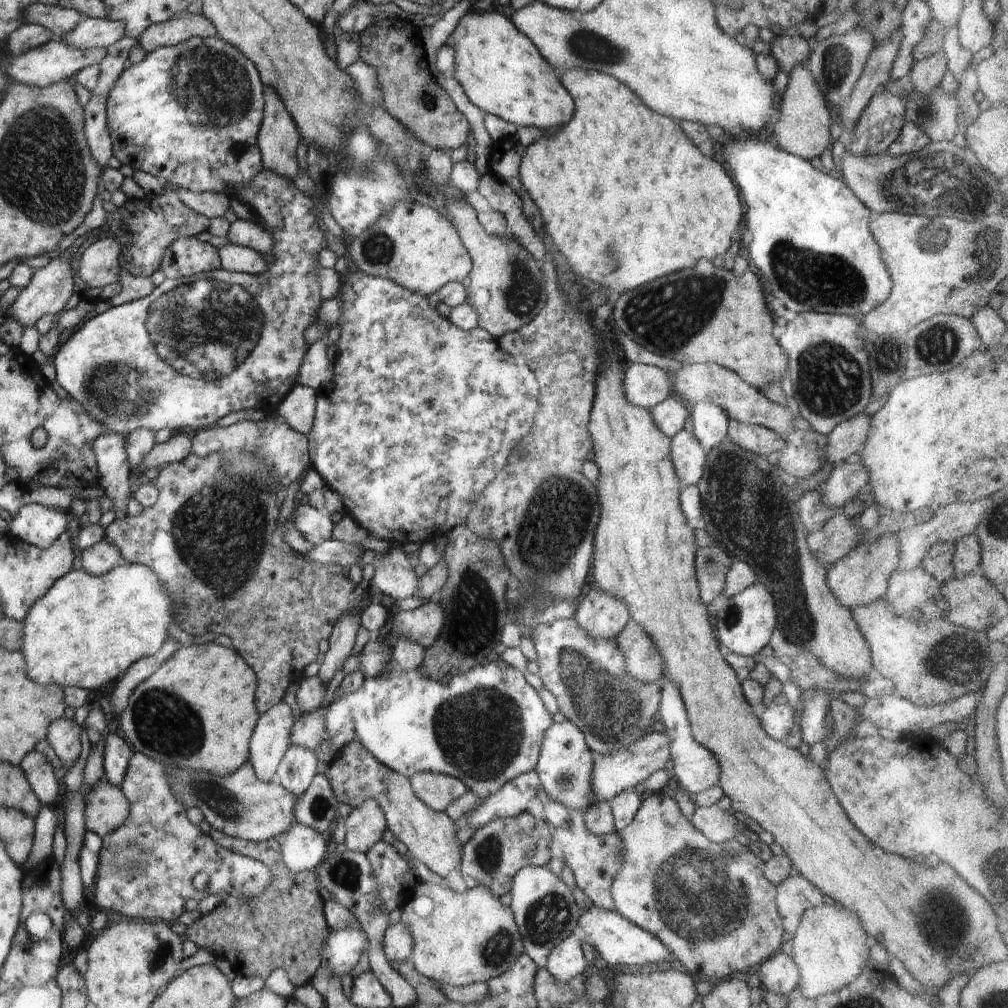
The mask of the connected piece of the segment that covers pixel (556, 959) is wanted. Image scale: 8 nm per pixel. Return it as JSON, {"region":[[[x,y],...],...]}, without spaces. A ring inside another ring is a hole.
{"region":[[[573,934],[552,949],[546,963],[547,971],[564,984],[578,974],[583,975],[588,966],[582,953],[581,942]]]}

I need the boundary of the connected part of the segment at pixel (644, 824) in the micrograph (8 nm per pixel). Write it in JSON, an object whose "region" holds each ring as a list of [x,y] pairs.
{"region":[[[656,792],[644,795],[641,807],[636,812],[634,820],[624,830],[619,830],[618,834],[620,834],[620,840],[624,842],[622,844],[624,864],[622,864],[620,872],[616,874],[610,889],[615,910],[622,914],[624,918],[628,918],[630,922],[637,924],[642,930],[647,930],[652,933],[652,936],[656,936],[670,950],[673,959],[681,963],[684,972],[694,976],[696,979],[717,983],[723,979],[728,979],[736,972],[754,972],[772,955],[780,952],[784,928],[776,906],[778,886],[774,882],[768,882],[768,878],[764,876],[765,862],[760,860],[746,845],[742,845],[738,840],[727,840],[722,844],[710,842],[704,834],[694,828],[692,822],[682,815],[678,802],[674,798]]]}

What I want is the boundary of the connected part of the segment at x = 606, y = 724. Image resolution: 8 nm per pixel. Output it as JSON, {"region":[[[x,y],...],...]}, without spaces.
{"region":[[[564,618],[557,619],[550,623],[542,624],[539,623],[536,625],[533,630],[530,632],[530,638],[536,648],[536,664],[539,665],[538,675],[542,680],[542,684],[544,687],[548,688],[550,692],[556,698],[556,702],[558,703],[558,710],[566,716],[567,721],[573,722],[580,728],[580,732],[584,734],[586,744],[590,750],[595,753],[602,754],[602,756],[608,756],[608,754],[616,754],[618,750],[624,750],[624,748],[628,748],[628,746],[632,746],[636,740],[640,740],[646,733],[650,732],[650,727],[652,726],[652,721],[656,717],[660,706],[660,697],[662,694],[661,683],[656,682],[640,682],[640,680],[636,680],[636,678],[632,678],[626,671],[626,660],[624,658],[624,654],[622,654],[622,650],[620,650],[620,646],[616,643],[616,640],[608,640],[608,638],[592,638],[586,630],[582,630],[578,623],[574,618]]]}

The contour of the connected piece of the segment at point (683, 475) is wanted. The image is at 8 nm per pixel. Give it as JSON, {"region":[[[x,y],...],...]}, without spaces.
{"region":[[[682,429],[670,441],[670,458],[681,487],[692,486],[700,480],[706,462],[706,450],[694,434]]]}

